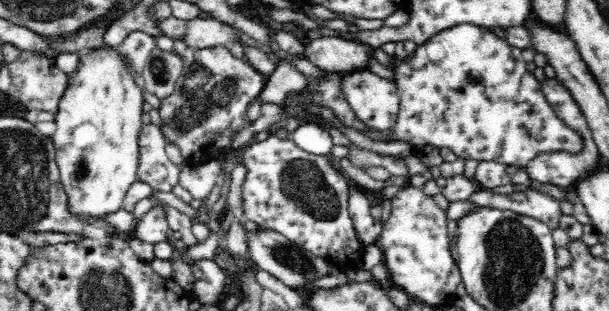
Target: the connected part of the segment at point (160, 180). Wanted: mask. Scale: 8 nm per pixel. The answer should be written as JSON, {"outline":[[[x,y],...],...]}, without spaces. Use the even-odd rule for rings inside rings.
{"outline":[[[153,123],[142,127],[139,134],[140,160],[137,177],[150,184],[153,190],[172,192],[179,182],[180,167],[168,159],[164,151],[166,144],[161,127]]]}

